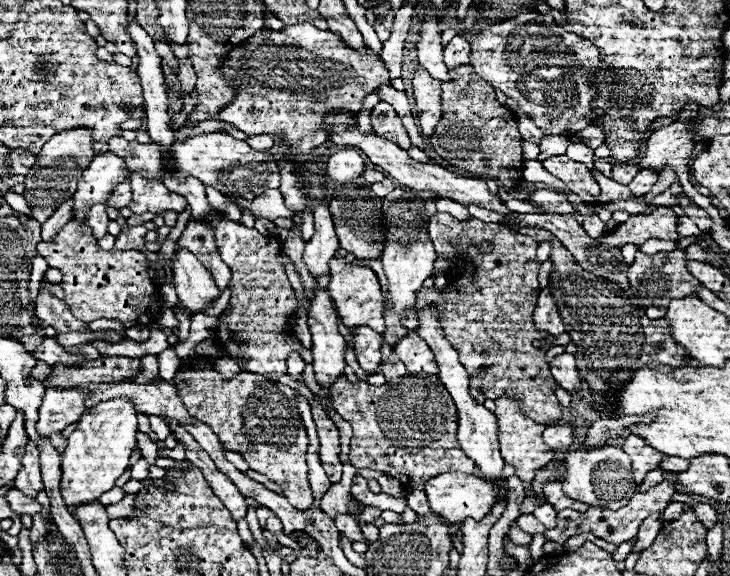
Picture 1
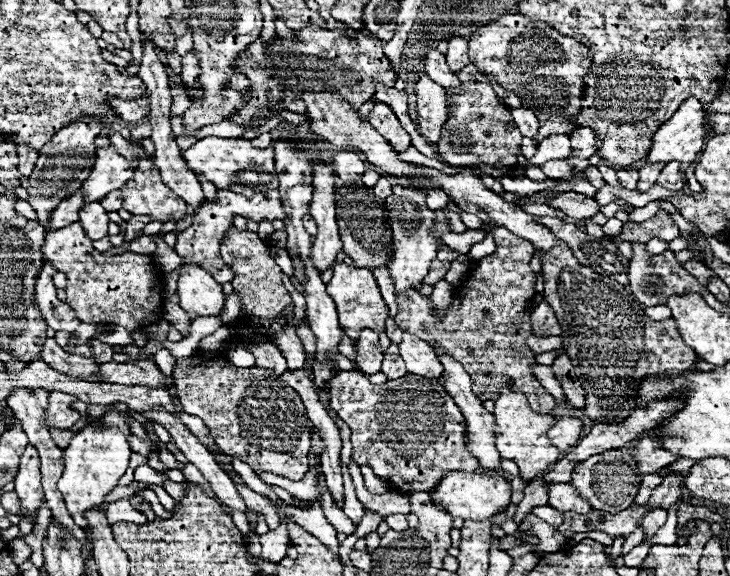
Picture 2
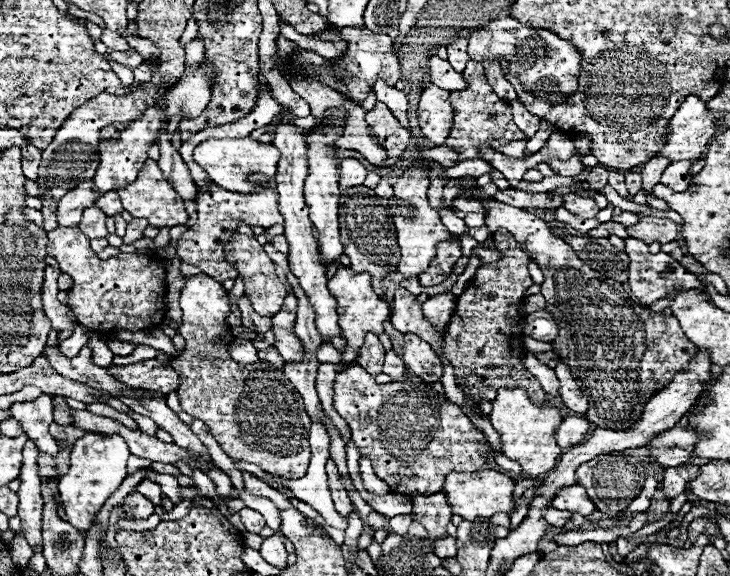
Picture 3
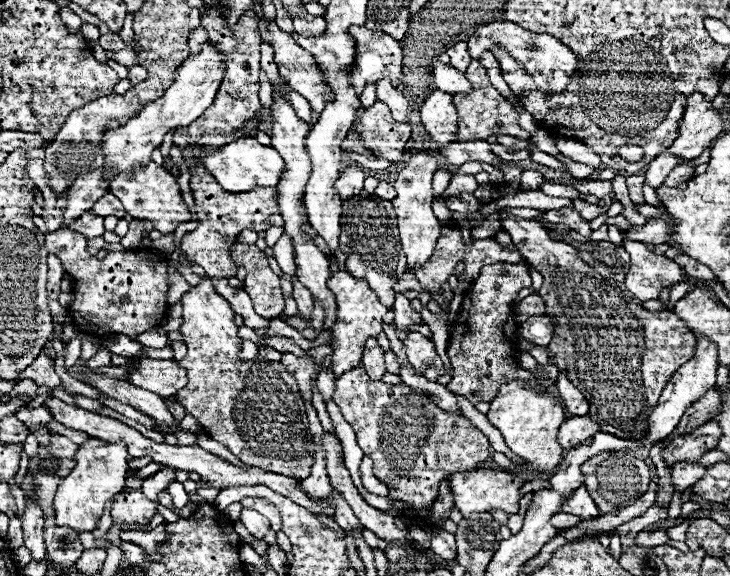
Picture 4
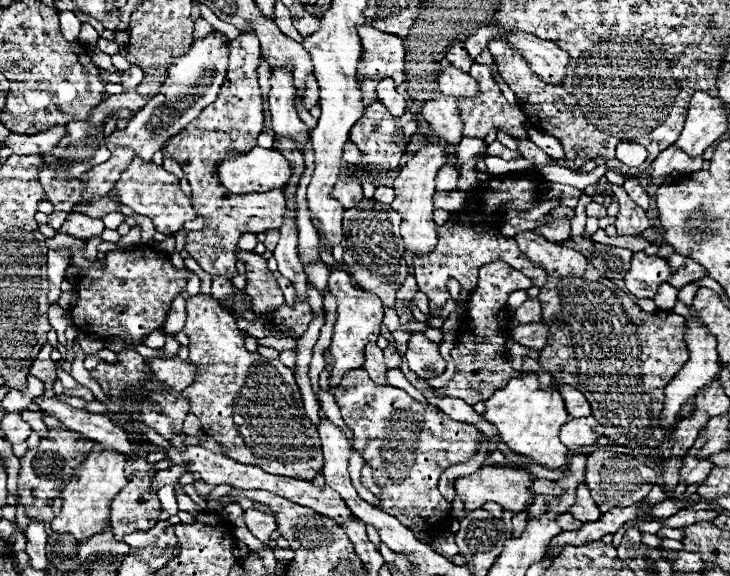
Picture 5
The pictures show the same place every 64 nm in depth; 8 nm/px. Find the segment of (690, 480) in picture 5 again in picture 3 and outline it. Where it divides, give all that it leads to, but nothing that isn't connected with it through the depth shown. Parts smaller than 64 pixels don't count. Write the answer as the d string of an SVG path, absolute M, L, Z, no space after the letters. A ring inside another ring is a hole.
M678 466L678 468L667 468L662 480L662 492L666 498L674 500L678 494L682 494L688 486L688 480L696 476L696 466Z

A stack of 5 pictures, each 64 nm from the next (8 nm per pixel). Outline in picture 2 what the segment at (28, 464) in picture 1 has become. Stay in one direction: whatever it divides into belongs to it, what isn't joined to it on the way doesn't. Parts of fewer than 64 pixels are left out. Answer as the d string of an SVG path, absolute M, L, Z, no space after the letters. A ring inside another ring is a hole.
M28 444L20 460L20 470L14 478L16 482L16 492L22 500L22 508L24 512L20 512L20 516L30 518L34 522L36 518L36 510L42 506L44 500L44 492L42 492L42 484L40 484L40 458L37 450L31 444Z

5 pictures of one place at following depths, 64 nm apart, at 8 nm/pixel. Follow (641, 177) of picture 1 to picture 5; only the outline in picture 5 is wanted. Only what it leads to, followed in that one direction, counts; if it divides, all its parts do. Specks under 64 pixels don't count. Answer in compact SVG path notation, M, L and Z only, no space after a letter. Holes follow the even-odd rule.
M666 148L664 152L660 152L660 156L652 162L650 166L650 182L654 186L662 186L666 176L672 172L696 172L702 168L702 156L698 158L690 158L684 156L684 152L678 152L678 148Z

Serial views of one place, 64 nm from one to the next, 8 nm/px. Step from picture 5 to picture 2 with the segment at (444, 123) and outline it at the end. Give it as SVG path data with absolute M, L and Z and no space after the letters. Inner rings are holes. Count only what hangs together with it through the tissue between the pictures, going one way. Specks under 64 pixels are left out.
M420 74L416 82L416 96L418 96L420 134L434 144L436 140L440 140L440 130L444 126L444 120L448 118L444 88L432 82L426 74Z

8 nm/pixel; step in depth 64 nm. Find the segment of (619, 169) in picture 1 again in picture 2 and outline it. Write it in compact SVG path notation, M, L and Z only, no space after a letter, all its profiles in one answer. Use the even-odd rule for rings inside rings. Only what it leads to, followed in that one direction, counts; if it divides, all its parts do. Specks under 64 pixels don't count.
M622 168L622 170L618 170L618 180L620 180L620 184L624 188L634 190L636 188L636 180L638 180L638 170L634 170L634 168Z

